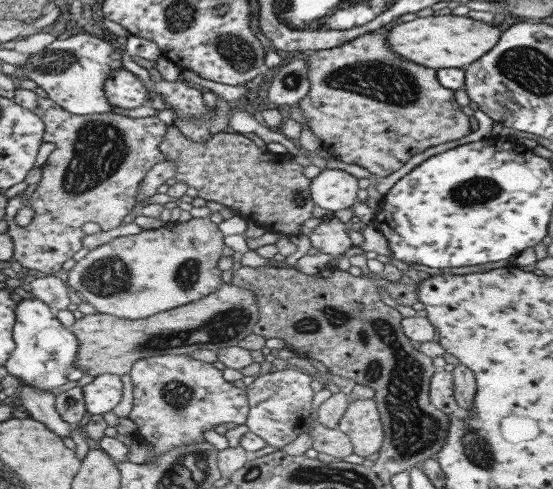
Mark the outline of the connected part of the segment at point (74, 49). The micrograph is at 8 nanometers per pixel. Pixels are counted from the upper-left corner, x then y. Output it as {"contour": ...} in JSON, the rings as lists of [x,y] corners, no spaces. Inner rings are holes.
{"contour":[[[75,34],[67,39],[56,39],[45,50],[31,54],[25,76],[34,80],[53,102],[70,114],[97,115],[112,111],[105,96],[105,77],[117,68],[123,68],[122,54],[114,46],[92,34]]]}

